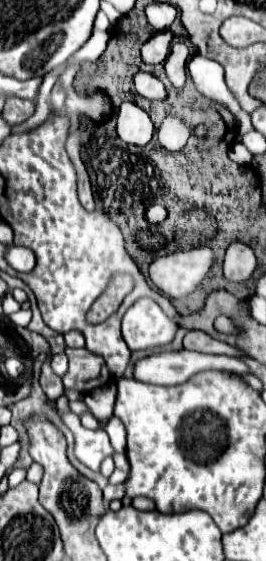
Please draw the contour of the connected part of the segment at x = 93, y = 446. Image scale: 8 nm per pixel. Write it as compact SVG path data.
M69 412L61 415L61 421L73 431L75 435L75 455L81 463L85 463L89 469L99 471L99 465L105 457L113 455L113 447L109 443L109 437L103 429L89 431L81 425L79 415Z

